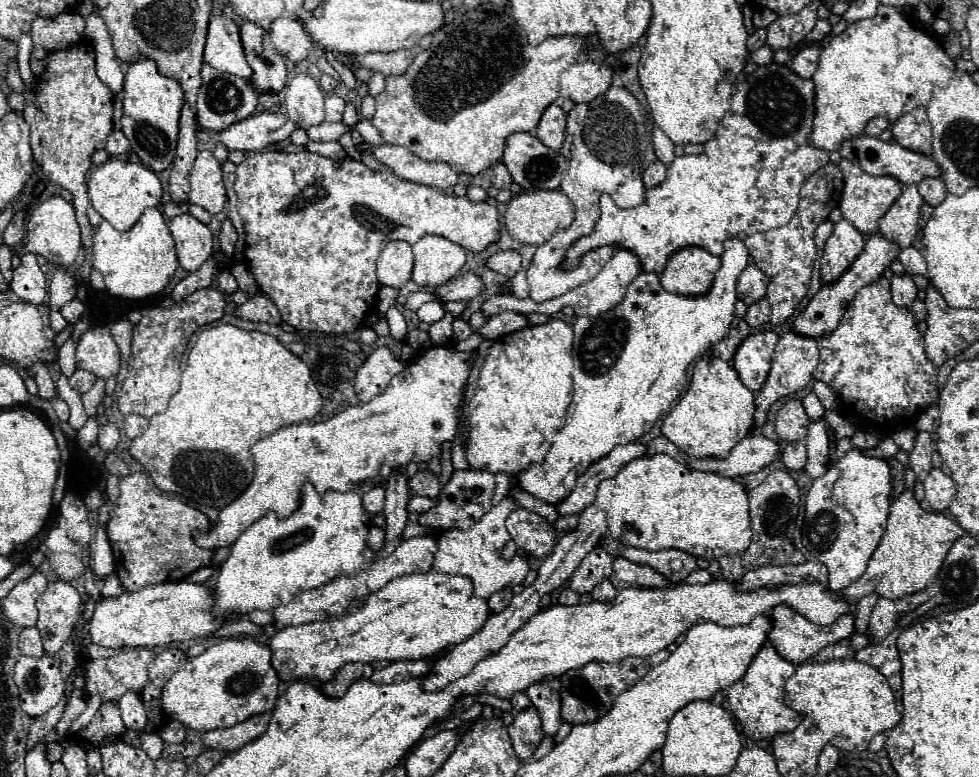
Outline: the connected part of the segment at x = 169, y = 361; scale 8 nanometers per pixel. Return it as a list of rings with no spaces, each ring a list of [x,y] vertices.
[[[216,287],[198,289],[192,295],[188,295],[184,299],[178,299],[172,305],[168,305],[168,307],[150,307],[150,309],[146,309],[144,317],[140,319],[140,323],[134,329],[132,357],[128,359],[128,377],[122,381],[120,391],[116,393],[118,409],[124,415],[130,415],[130,413],[144,415],[148,419],[148,425],[150,425],[152,415],[164,413],[166,407],[168,407],[168,401],[178,393],[178,383],[180,383],[180,375],[182,375],[182,371],[180,371],[180,359],[182,359],[182,355],[186,351],[186,345],[188,345],[190,337],[196,333],[198,327],[204,327],[208,323],[214,323],[214,321],[222,319],[224,317],[224,309],[226,309],[224,293],[218,291]]]

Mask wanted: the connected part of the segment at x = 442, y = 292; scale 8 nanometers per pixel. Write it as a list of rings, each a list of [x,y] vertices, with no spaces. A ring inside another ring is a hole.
[[[468,273],[464,277],[454,277],[434,289],[434,295],[442,301],[466,301],[472,299],[480,291],[480,279],[474,273]]]

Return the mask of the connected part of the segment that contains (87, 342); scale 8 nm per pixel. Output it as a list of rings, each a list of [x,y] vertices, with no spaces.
[[[107,325],[94,326],[80,335],[76,343],[76,363],[80,369],[94,371],[108,379],[120,369],[120,349]]]

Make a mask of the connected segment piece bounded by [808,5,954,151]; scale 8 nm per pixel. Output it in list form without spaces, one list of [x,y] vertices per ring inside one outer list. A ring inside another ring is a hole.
[[[880,5],[878,15],[874,19],[854,21],[846,27],[846,31],[832,37],[832,41],[820,49],[820,59],[812,81],[816,85],[814,91],[814,121],[810,133],[810,145],[824,151],[838,151],[842,141],[856,137],[864,131],[868,119],[882,115],[890,121],[898,119],[906,111],[912,111],[918,105],[924,105],[932,97],[932,89],[936,85],[946,85],[954,71],[954,61],[946,55],[944,47],[932,33],[924,33],[910,25],[910,21],[896,7]]]

